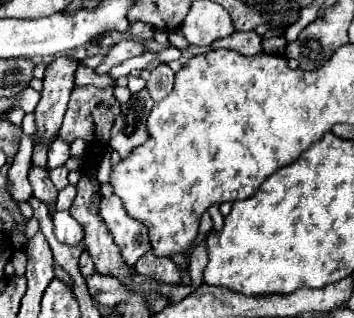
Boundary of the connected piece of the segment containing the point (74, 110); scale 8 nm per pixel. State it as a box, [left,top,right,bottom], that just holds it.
[58,85,120,163]

